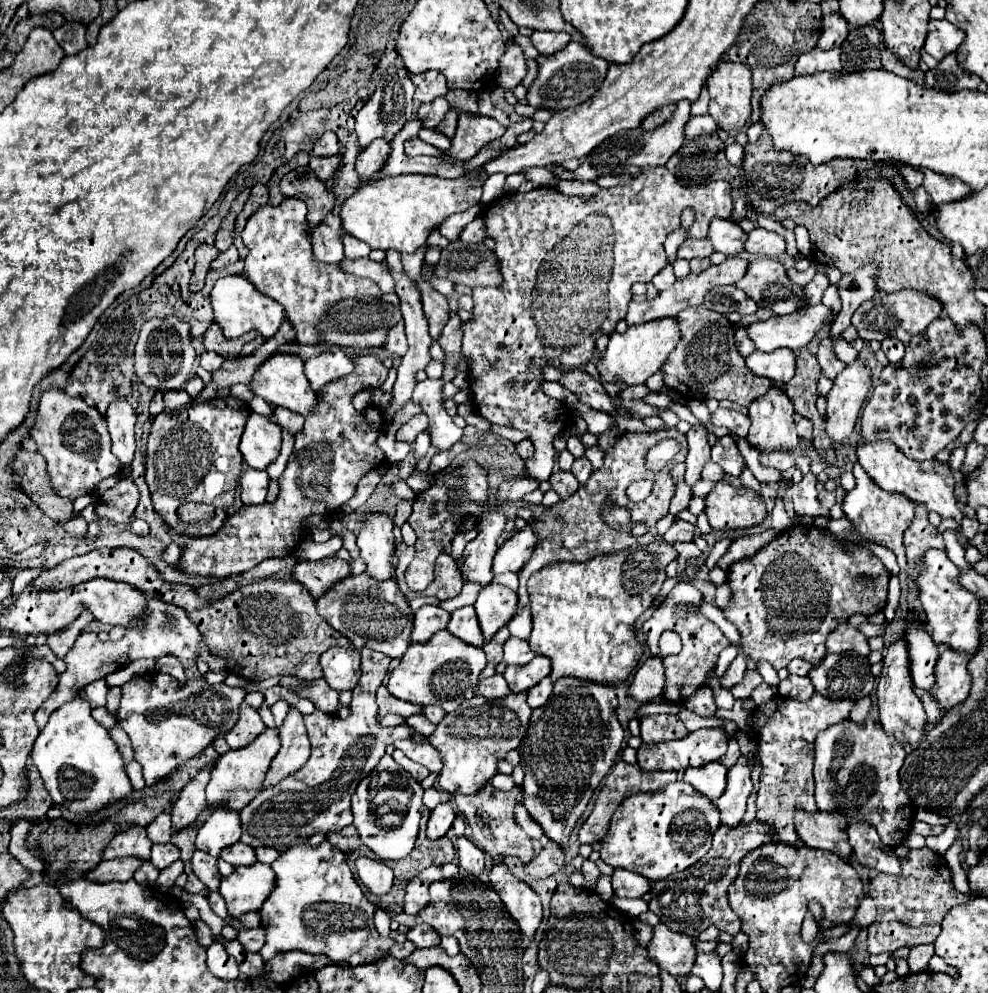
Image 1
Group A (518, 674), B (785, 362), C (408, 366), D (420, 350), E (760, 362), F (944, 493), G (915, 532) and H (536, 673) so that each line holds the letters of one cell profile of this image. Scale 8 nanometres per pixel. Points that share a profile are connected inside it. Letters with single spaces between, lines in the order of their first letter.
A H
B E
C D
F
G

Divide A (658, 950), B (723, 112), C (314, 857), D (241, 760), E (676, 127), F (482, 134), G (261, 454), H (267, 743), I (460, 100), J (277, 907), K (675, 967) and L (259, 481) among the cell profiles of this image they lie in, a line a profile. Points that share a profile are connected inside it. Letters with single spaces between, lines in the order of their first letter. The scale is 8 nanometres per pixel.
A K
B
C J
D H
E
F
G
I
L

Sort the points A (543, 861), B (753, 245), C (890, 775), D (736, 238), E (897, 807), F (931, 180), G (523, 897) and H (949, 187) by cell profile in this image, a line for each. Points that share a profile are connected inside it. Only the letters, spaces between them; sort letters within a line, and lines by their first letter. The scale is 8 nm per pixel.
A
B
C E
D
F H
G

